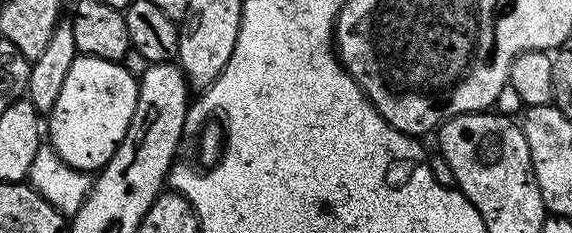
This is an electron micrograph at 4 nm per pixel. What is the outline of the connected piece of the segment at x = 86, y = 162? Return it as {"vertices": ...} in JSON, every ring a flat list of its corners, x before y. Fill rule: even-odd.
{"vertices":[[77,55,74,66,66,73,66,82,62,82,62,90,54,101,54,106,46,114,46,140,51,148,70,166,80,172,96,174,103,170,114,158,114,150,126,138,126,130,130,130,130,122,134,118,134,110,138,106,140,85,137,77,124,68,123,63]]}

